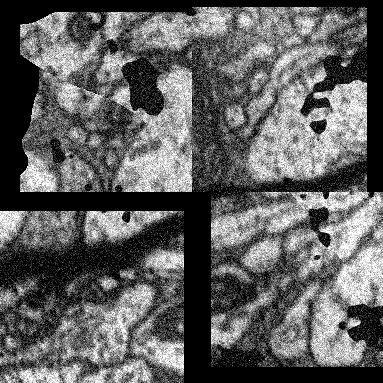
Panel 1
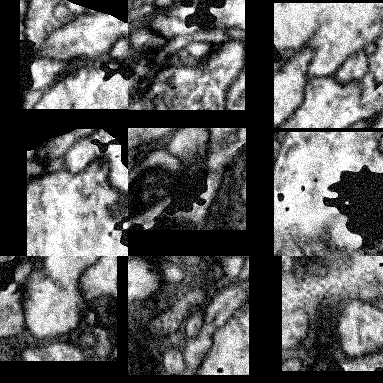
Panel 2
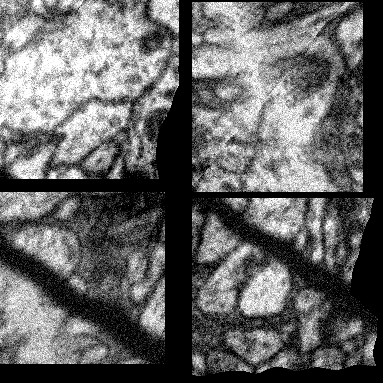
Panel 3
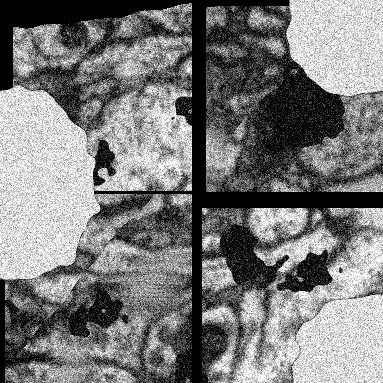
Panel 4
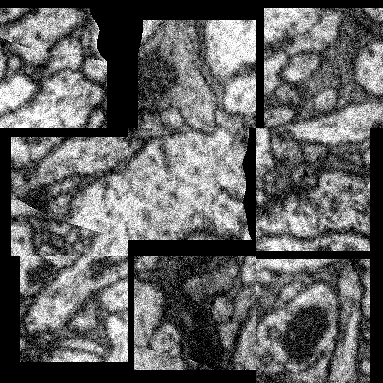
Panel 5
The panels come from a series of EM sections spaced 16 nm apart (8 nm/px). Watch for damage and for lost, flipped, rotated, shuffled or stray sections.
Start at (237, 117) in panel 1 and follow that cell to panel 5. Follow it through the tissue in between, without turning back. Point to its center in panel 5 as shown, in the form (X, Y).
(222, 309)

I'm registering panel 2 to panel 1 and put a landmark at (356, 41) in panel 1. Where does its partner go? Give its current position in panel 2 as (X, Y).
(61, 152)

